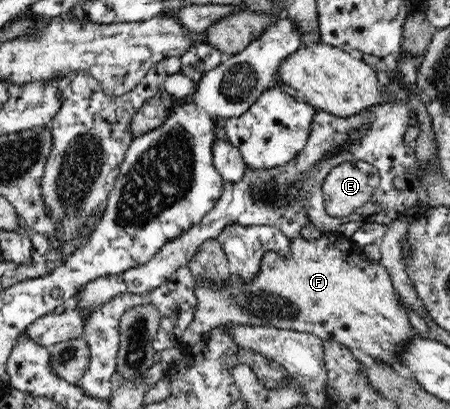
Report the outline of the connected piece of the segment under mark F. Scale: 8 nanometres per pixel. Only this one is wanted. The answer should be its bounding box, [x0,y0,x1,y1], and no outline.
[183,232,421,370]

